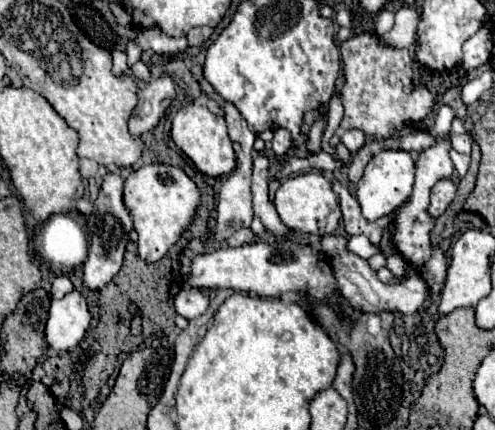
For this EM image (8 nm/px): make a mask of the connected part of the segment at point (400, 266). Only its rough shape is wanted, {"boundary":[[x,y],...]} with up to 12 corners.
{"boundary":[[392,254],[386,268],[396,276],[406,276],[408,264],[400,254]]}

